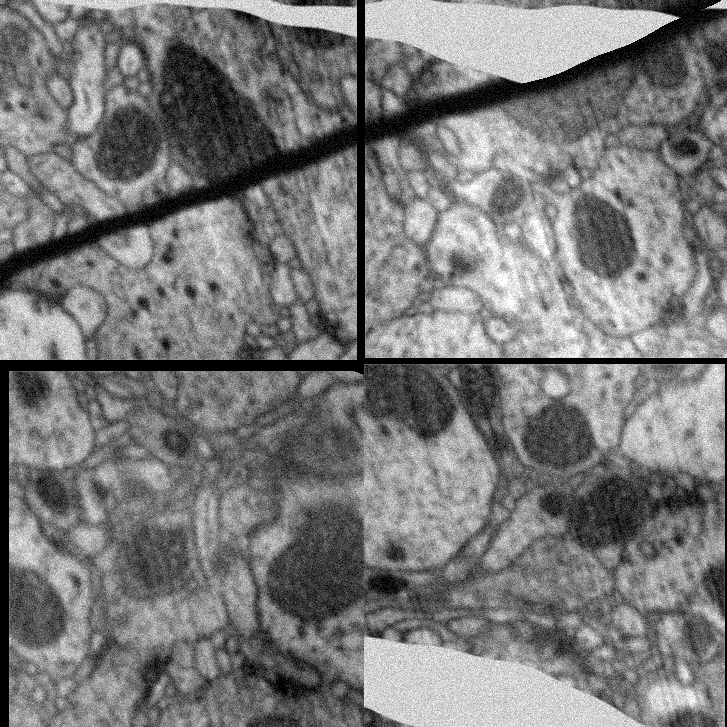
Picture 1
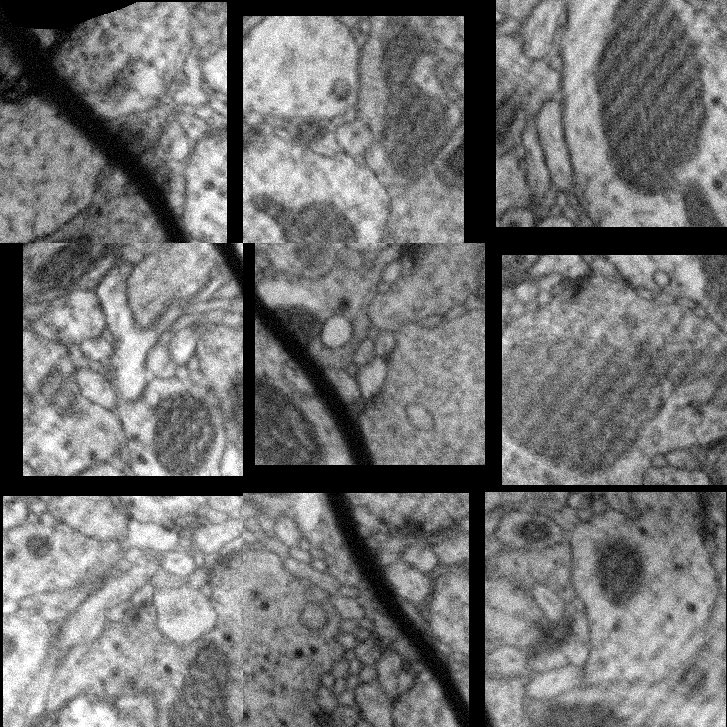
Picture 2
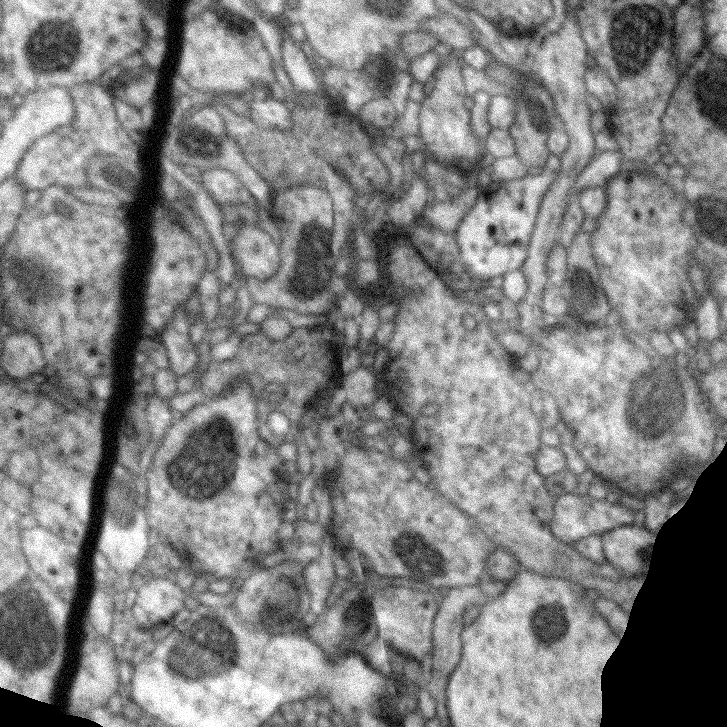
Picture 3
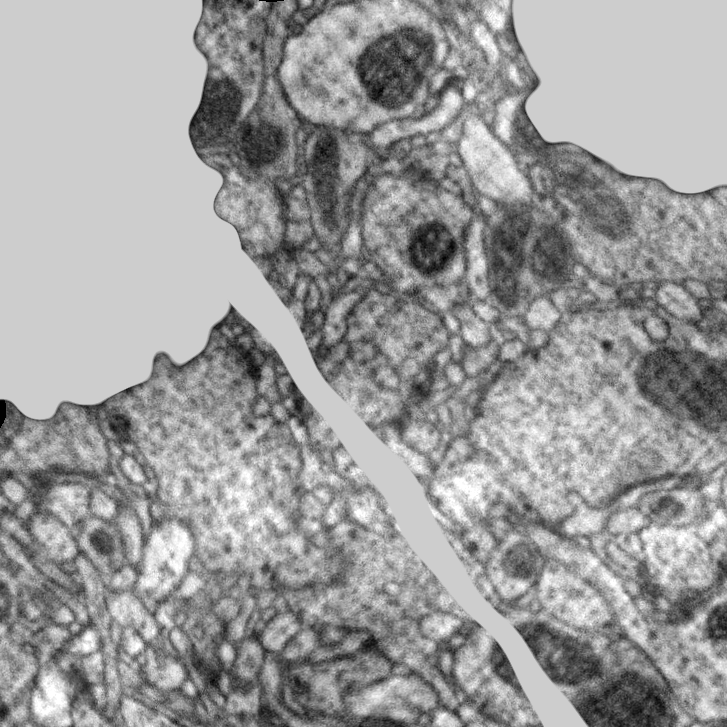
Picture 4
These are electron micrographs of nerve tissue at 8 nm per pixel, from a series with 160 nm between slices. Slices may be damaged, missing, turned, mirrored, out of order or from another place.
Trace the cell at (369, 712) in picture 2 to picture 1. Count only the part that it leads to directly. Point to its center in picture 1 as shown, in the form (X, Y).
(322, 352)

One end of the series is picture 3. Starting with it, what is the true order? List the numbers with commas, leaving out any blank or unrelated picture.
3, 4, 1, 2

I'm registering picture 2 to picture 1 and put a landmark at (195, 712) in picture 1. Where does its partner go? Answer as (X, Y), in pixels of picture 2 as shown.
(541, 315)

